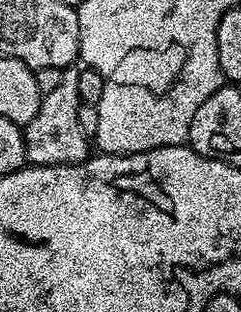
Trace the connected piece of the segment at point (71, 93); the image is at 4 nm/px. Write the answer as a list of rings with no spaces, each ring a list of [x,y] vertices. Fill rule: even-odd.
[[[73,65],[62,70],[62,81],[50,93],[42,96],[38,105],[38,113],[34,113],[34,121],[23,124],[25,160],[34,167],[53,167],[54,165],[70,165],[81,163],[89,158],[90,141],[82,133],[82,125],[78,125],[78,77],[81,68]]]

